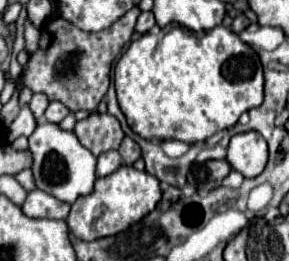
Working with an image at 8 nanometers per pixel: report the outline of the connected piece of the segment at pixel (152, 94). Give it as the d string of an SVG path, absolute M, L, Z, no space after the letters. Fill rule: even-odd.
M168 25L158 35L144 33L140 39L132 41L118 59L114 83L120 109L124 111L130 129L148 141L178 139L188 145L206 141L214 133L236 125L244 111L258 107L264 99L264 73L258 55L224 25L216 25L202 35L192 33L180 25Z

